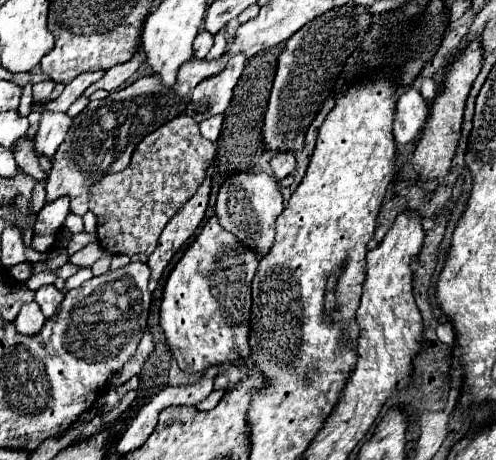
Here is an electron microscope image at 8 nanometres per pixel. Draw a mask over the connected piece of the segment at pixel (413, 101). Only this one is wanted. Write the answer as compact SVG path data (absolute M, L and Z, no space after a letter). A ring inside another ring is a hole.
M408 87L402 97L398 99L396 119L394 119L394 137L400 147L406 147L416 141L418 133L424 129L428 119L428 105L422 95Z

